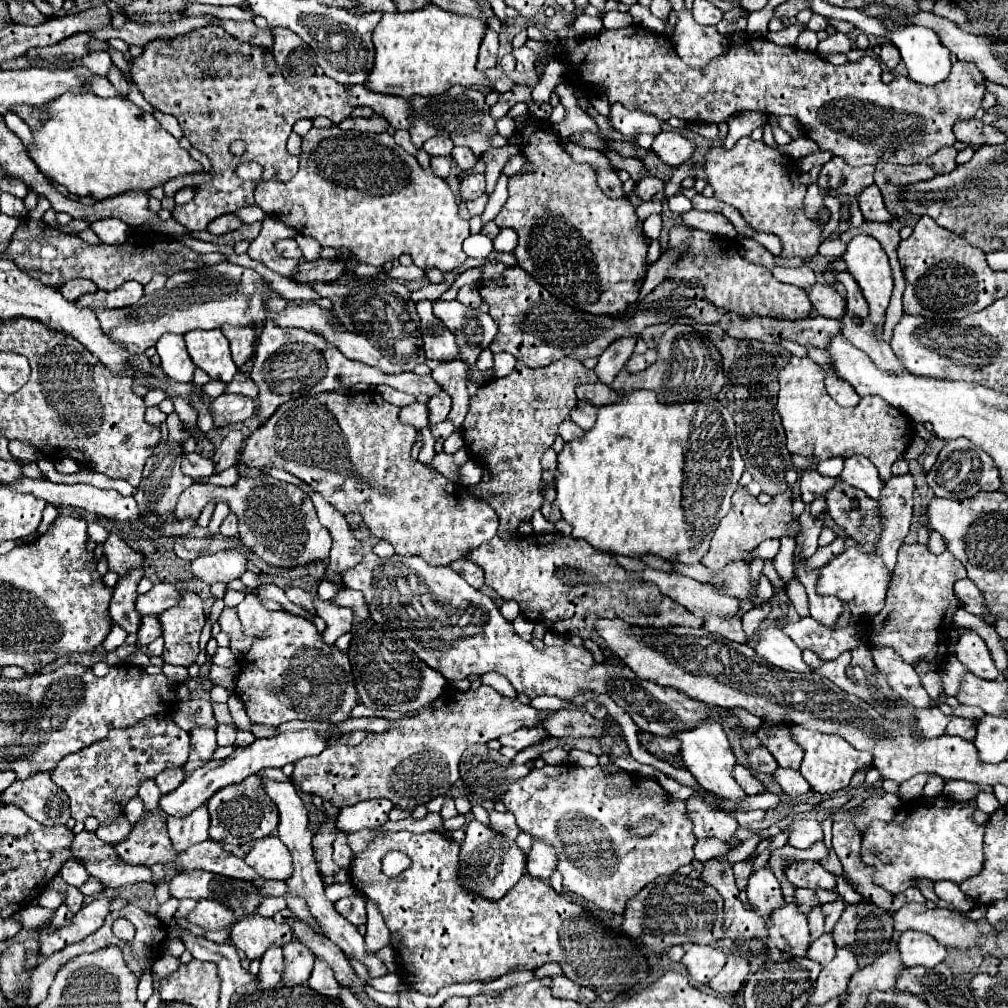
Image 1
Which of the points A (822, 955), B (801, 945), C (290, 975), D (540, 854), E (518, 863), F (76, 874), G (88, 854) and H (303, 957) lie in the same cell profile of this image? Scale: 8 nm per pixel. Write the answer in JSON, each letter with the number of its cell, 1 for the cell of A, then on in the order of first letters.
{"A":1,"B":2,"C":3,"D":4,"E":5,"F":6,"G":7,"H":3}

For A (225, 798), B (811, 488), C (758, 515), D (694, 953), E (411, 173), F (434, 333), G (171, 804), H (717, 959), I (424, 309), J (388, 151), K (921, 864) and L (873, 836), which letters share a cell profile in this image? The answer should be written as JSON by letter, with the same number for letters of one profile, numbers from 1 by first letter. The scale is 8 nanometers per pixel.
{"A":1,"B":2,"C":3,"D":4,"E":5,"F":6,"G":7,"H":4,"I":6,"J":5,"K":8,"L":8}

